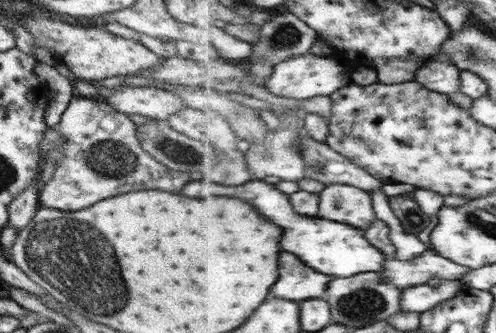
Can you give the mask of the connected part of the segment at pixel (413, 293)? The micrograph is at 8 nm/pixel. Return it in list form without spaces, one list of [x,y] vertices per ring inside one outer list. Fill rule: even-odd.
[[[442,280],[438,286],[428,284],[407,287],[402,292],[401,312],[419,313],[430,311],[436,305],[453,299],[466,285],[461,280]]]

